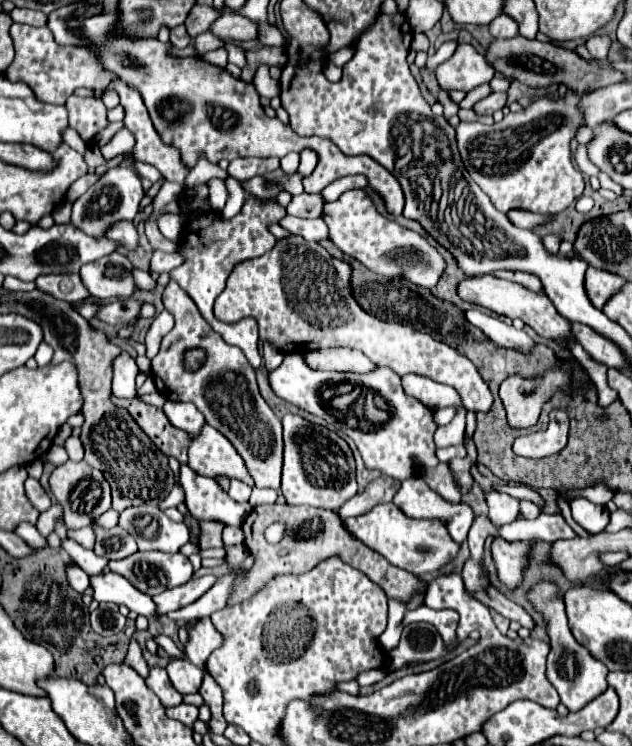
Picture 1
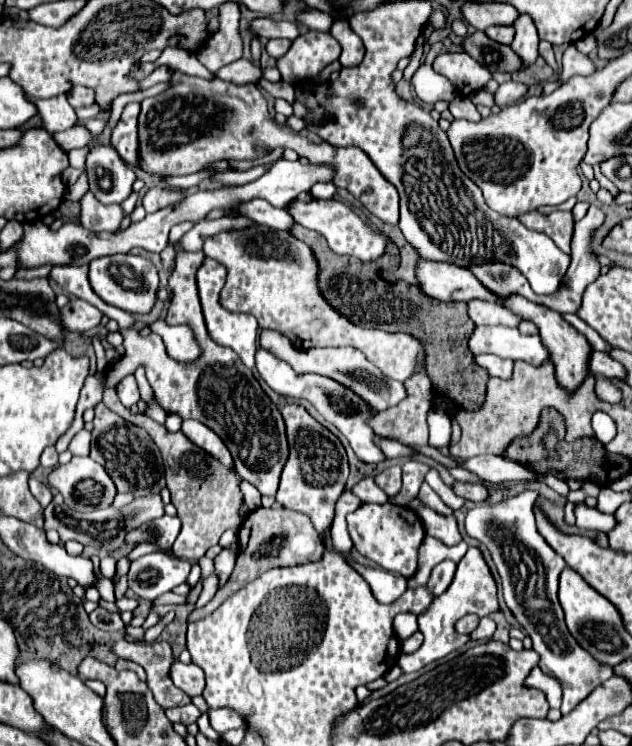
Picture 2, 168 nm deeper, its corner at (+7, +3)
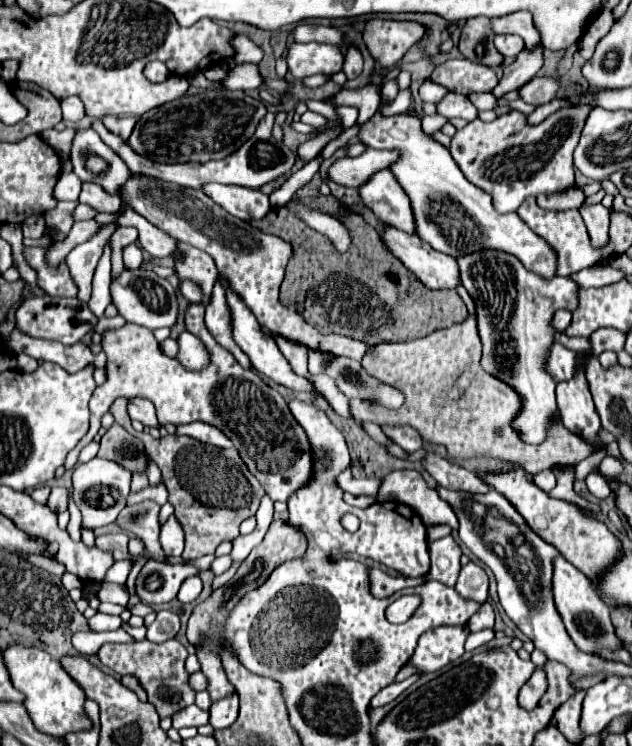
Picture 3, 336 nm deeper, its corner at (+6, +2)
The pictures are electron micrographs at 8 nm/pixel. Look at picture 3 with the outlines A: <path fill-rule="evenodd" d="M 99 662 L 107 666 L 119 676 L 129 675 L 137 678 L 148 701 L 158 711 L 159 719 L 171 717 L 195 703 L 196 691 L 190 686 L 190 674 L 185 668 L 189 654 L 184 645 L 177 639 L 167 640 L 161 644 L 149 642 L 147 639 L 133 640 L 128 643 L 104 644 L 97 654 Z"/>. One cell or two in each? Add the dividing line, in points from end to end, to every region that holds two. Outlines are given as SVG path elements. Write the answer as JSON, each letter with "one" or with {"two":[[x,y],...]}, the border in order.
{"A":"one"}

